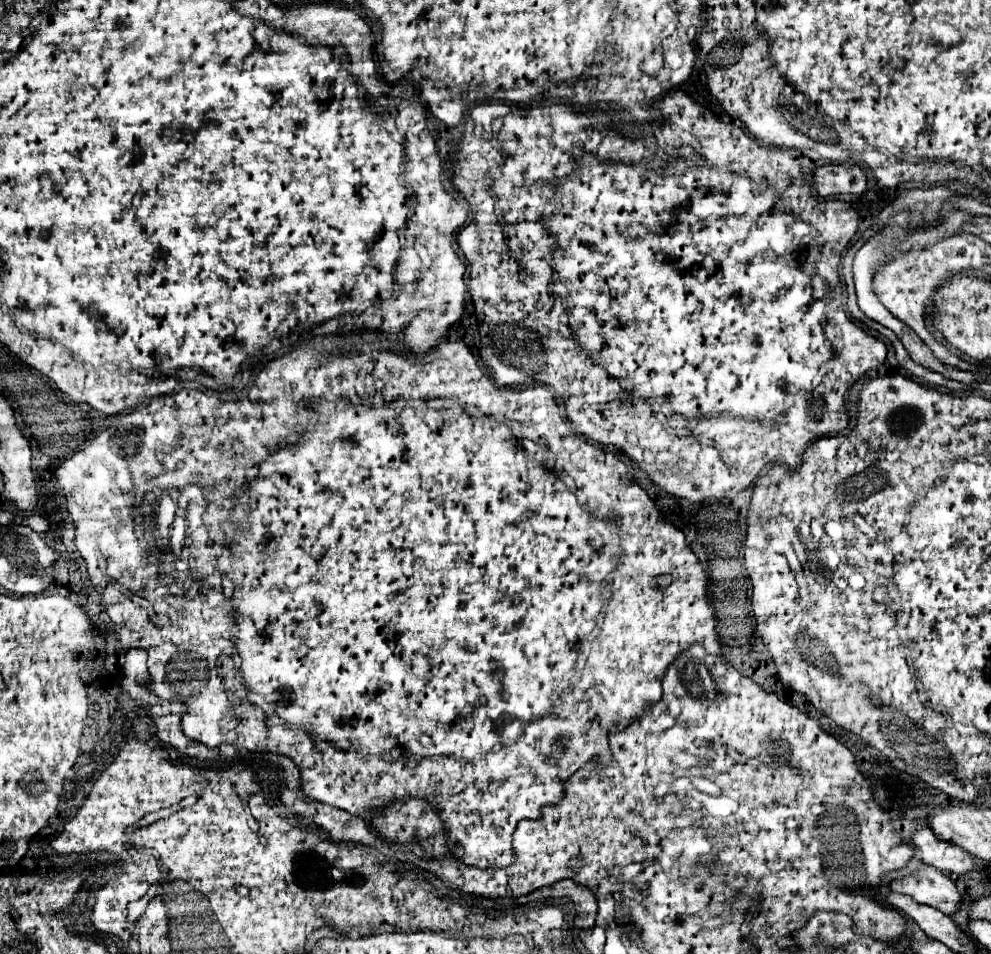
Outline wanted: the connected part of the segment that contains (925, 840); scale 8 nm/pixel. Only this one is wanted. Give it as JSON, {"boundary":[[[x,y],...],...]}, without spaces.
{"boundary":[[[930,828],[914,832],[912,844],[924,864],[930,864],[942,872],[966,874],[974,868],[974,858],[968,856],[968,852],[964,852],[958,844],[938,838]]]}

